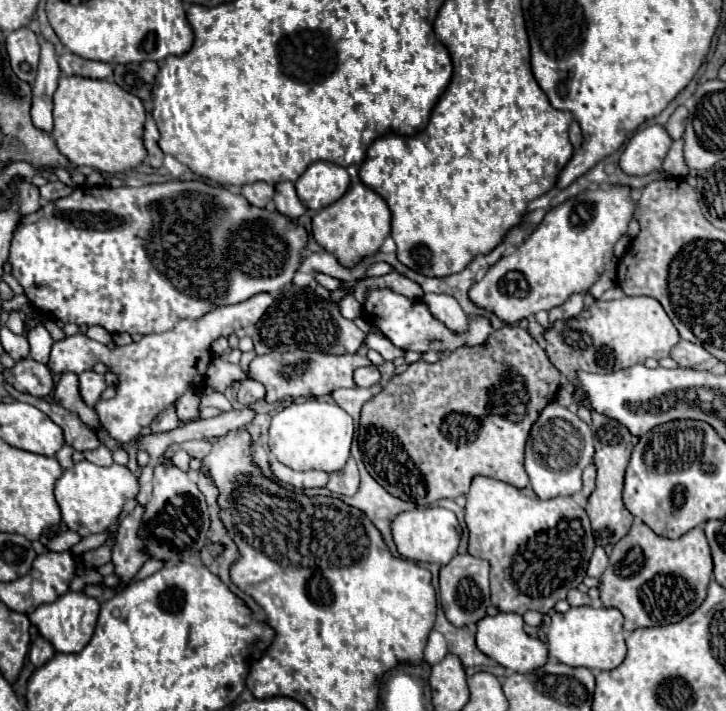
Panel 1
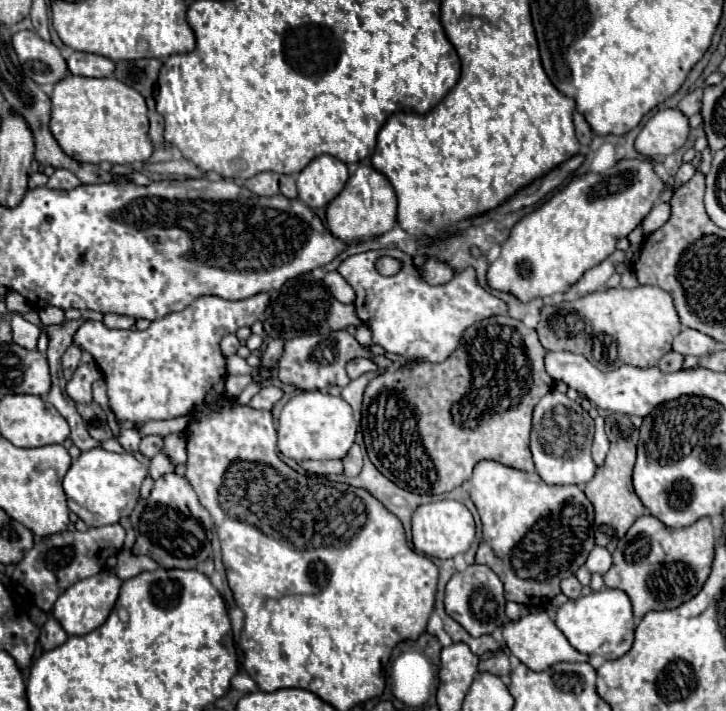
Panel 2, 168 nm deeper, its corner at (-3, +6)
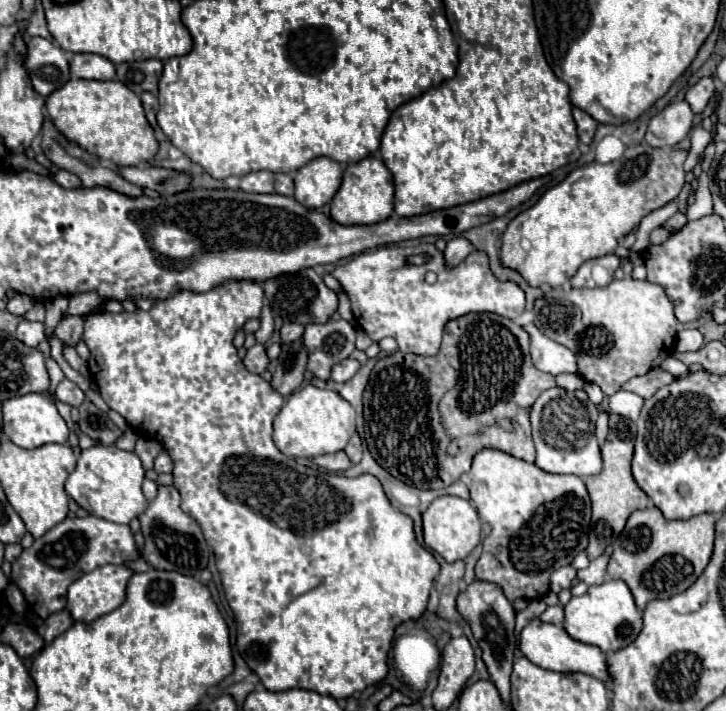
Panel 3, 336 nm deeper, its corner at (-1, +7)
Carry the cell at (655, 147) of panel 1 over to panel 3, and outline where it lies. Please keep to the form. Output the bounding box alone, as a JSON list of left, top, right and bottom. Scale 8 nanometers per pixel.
[645,100,695,148]

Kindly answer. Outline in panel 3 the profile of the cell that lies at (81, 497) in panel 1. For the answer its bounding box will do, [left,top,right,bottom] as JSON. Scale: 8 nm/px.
[65,446,147,524]

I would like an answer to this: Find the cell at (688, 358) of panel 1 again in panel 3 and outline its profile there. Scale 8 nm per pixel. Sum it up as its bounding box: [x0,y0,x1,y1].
[675,328,703,352]

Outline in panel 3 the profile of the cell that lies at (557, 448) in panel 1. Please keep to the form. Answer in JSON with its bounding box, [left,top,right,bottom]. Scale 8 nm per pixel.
[531,388,601,476]

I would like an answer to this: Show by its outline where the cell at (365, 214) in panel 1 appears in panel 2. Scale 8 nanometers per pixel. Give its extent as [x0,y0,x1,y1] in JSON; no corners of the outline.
[327,165,397,243]

